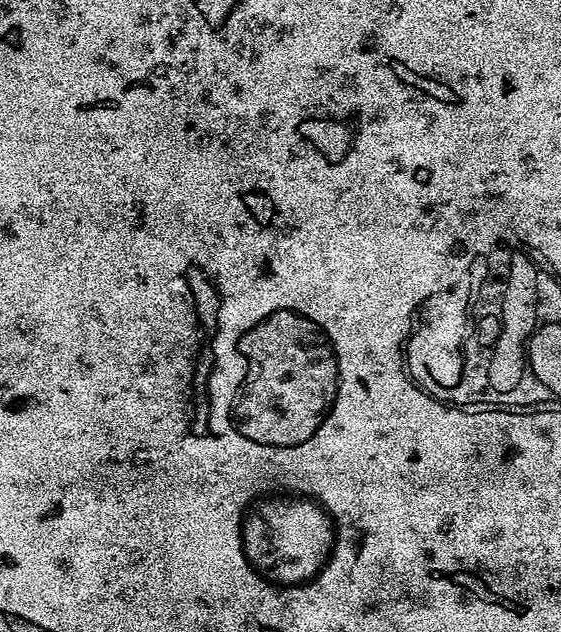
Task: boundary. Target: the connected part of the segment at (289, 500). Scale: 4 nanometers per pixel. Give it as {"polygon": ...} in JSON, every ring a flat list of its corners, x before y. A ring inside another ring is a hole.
{"polygon":[[271,483,271,487,255,491,239,511,239,555,243,555,247,571,274,591,299,591,299,587,319,583,319,575,331,567,338,548,339,519,315,491]]}

